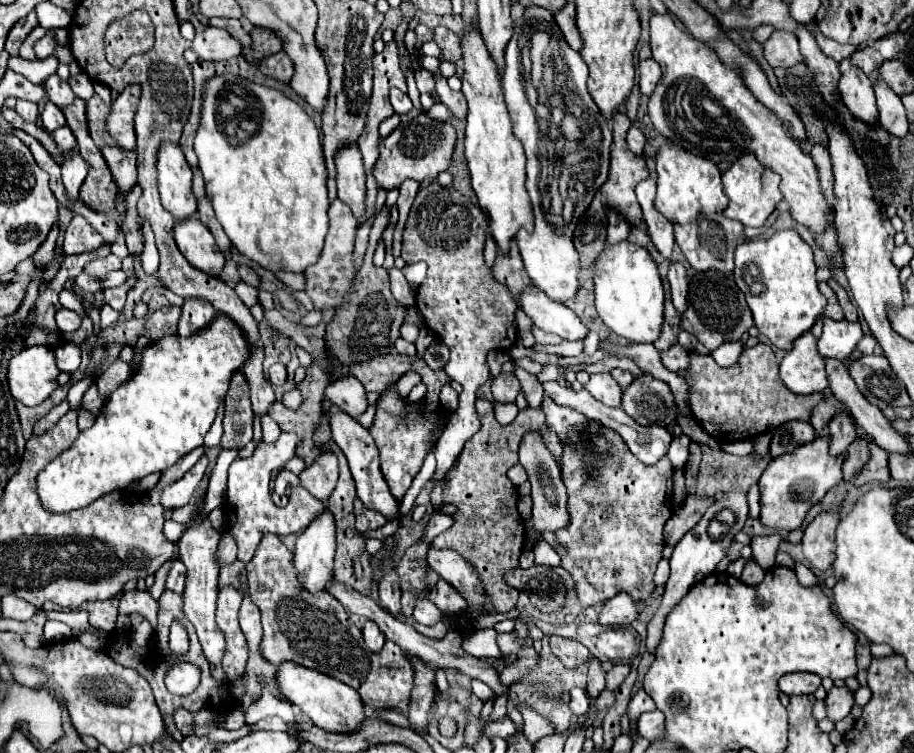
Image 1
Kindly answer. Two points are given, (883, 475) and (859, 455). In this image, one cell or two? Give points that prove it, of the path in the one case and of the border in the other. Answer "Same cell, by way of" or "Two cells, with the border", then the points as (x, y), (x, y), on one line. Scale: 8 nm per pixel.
Two cells, with the border (853, 482), (853, 480), (858, 476), (858, 473), (862, 473), (862, 469), (867, 465), (867, 462), (869, 462), (870, 460), (870, 443), (872, 443)

